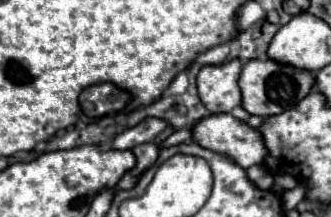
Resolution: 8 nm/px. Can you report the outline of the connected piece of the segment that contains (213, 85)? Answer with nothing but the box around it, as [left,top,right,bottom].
[198,60,240,114]

